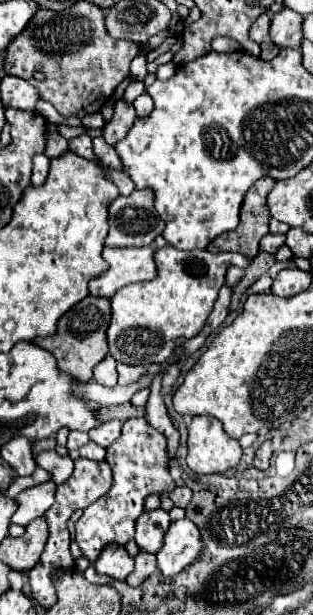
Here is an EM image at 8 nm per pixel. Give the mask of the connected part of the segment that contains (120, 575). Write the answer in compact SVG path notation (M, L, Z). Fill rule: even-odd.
M107 545L97 563L93 563L99 575L105 575L113 581L125 581L127 575L133 571L135 563L133 557L125 551L125 547L119 545Z

